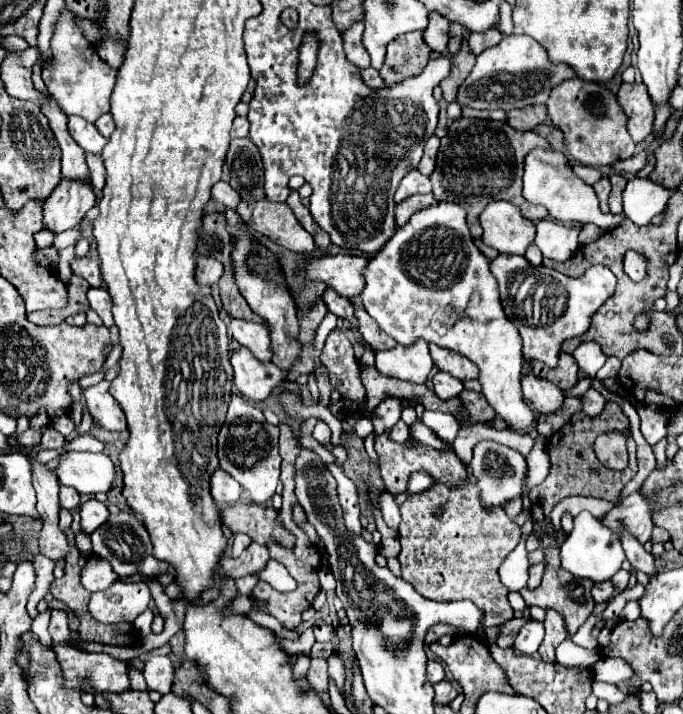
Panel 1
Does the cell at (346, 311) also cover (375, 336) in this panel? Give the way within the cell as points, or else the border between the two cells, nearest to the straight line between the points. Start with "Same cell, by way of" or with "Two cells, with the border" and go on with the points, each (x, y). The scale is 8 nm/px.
Two cells, with the border (355, 306), (354, 315), (356, 316), (356, 319), (359, 321), (359, 330), (361, 331), (362, 337), (375, 349), (375, 351)

